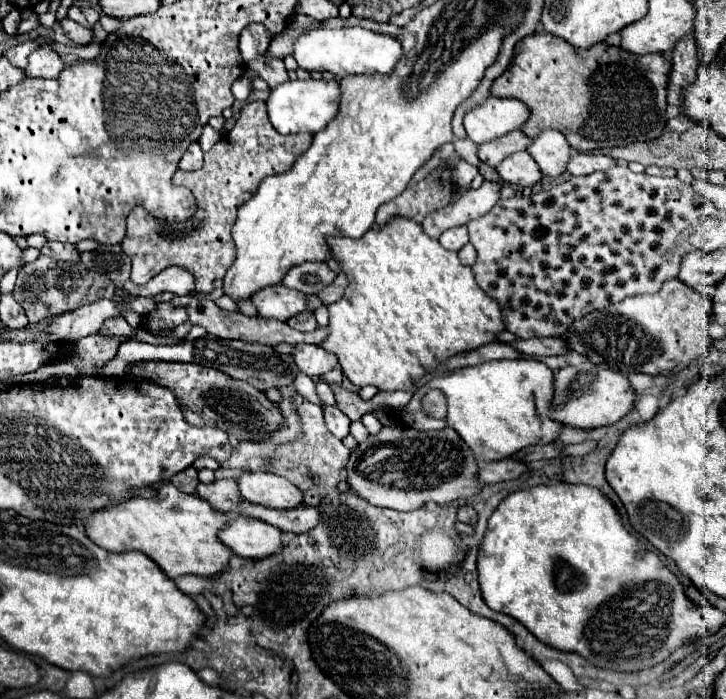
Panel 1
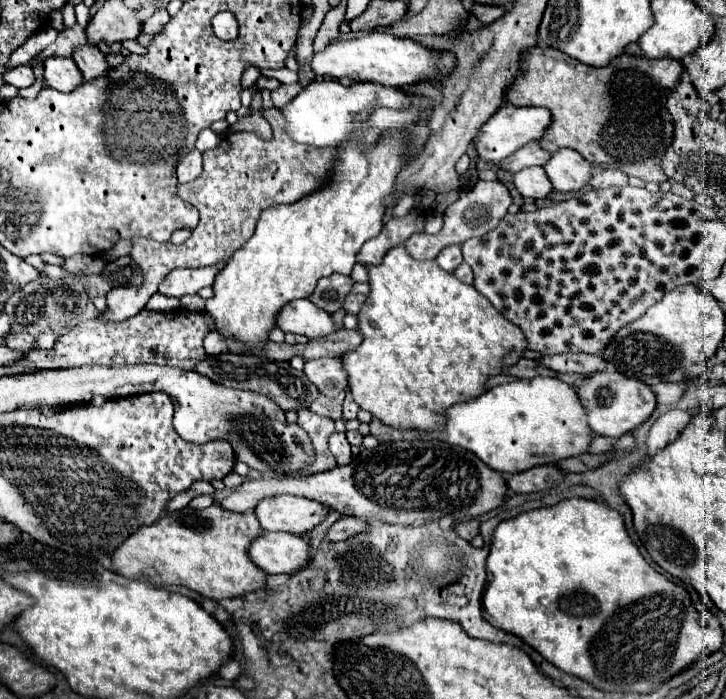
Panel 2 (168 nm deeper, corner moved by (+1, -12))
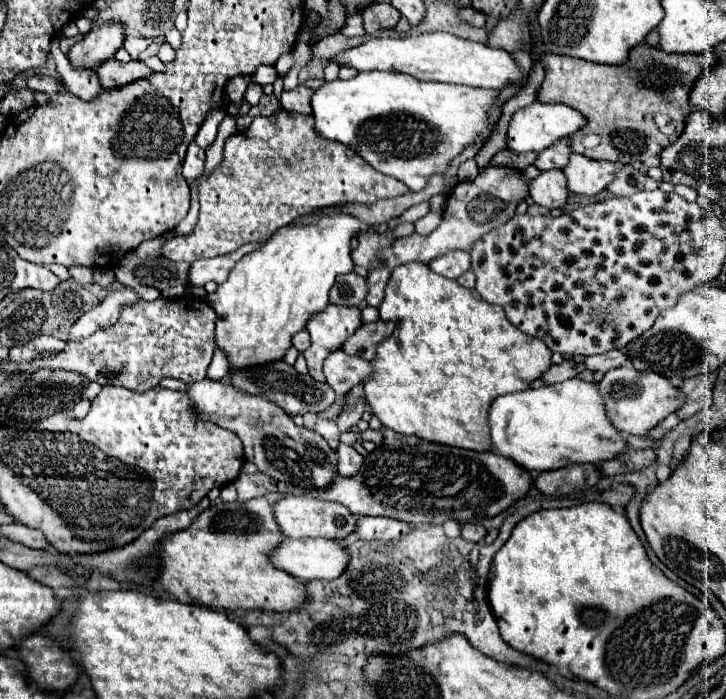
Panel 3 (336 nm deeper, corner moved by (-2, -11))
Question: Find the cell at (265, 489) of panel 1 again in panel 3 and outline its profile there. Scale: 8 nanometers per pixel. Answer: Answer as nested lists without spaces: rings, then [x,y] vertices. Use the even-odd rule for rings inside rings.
[[[286,495],[280,501],[276,501],[276,521],[282,529],[282,533],[290,539],[306,539],[306,537],[324,537],[324,539],[344,539],[350,533],[356,531],[360,515],[354,515],[348,511],[348,507],[334,503],[334,501],[324,501],[316,499],[310,495]]]

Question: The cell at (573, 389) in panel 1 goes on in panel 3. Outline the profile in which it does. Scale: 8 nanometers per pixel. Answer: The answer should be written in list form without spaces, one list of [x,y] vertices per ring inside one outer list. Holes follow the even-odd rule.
[[[630,365],[608,371],[604,379],[598,383],[598,387],[604,397],[612,425],[626,435],[646,435],[664,417],[668,417],[670,413],[676,413],[684,405],[680,389],[674,387],[670,379],[658,373],[640,373]]]

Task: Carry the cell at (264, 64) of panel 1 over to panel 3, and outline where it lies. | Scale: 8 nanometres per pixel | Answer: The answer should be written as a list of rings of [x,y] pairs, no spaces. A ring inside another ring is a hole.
[[[298,85],[294,91],[282,91],[282,97],[280,97],[282,109],[310,115],[312,113],[312,107],[310,107],[312,95],[314,95],[314,91],[306,85]]]

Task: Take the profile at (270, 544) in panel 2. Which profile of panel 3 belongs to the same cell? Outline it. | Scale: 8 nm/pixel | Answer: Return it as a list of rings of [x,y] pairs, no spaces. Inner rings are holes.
[[[284,539],[280,547],[270,555],[270,559],[278,569],[284,569],[286,573],[306,583],[314,579],[324,579],[324,581],[336,579],[338,575],[344,573],[350,561],[348,551],[332,539]]]

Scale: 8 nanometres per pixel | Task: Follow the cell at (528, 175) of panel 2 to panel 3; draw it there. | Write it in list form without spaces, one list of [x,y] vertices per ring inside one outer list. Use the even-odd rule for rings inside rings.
[[[560,169],[542,171],[532,183],[530,183],[530,197],[536,205],[546,209],[562,209],[568,199],[568,187],[566,177]]]

